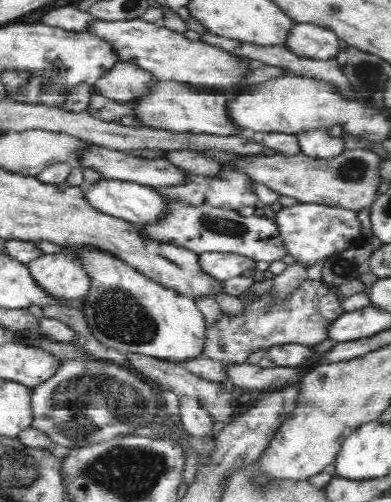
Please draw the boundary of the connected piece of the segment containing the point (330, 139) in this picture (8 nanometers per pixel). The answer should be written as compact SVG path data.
M326 129L308 130L297 136L302 152L314 158L334 158L346 149L344 138L330 136Z

